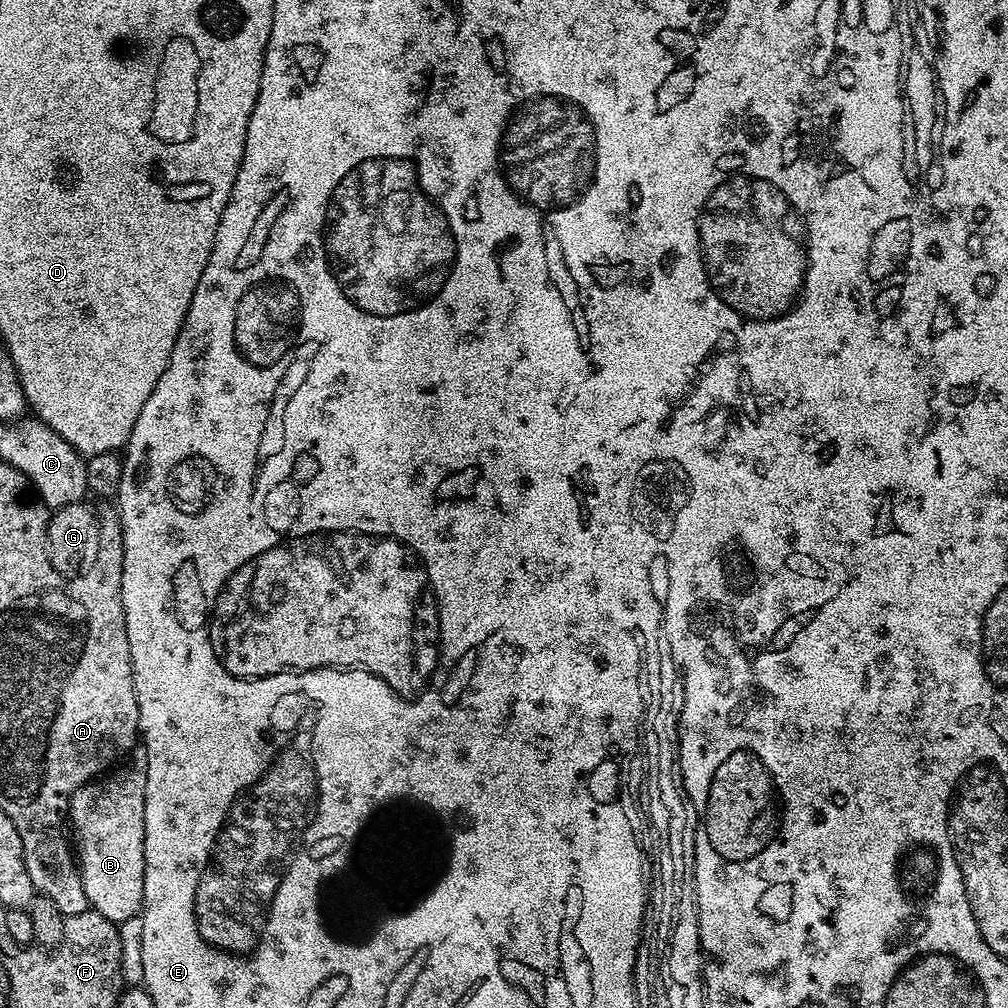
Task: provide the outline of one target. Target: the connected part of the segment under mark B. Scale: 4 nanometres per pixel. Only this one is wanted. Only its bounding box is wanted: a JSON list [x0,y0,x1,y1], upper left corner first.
[66,746,146,926]

